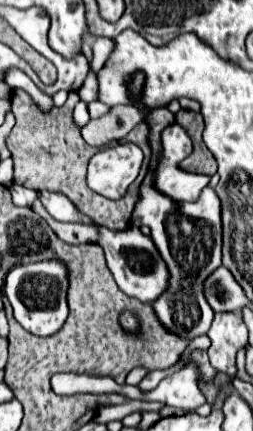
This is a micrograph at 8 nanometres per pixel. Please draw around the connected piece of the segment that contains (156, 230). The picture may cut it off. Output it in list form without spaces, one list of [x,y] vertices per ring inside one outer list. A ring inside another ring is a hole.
[[[160,107],[160,109],[152,109],[148,113],[148,119],[146,123],[150,125],[150,147],[152,147],[152,163],[150,163],[150,173],[146,175],[142,187],[140,187],[140,201],[134,209],[134,215],[132,215],[132,221],[136,221],[136,225],[146,225],[150,227],[150,237],[154,241],[154,247],[158,249],[160,257],[164,259],[166,267],[168,267],[168,287],[166,291],[152,303],[154,307],[154,313],[158,317],[158,321],[162,323],[162,327],[178,337],[184,337],[184,339],[194,339],[198,335],[204,335],[212,323],[212,317],[214,317],[214,311],[212,307],[208,305],[206,297],[204,297],[204,281],[220,267],[220,249],[222,249],[222,221],[220,221],[220,199],[218,195],[214,193],[212,187],[206,187],[202,191],[202,195],[198,197],[198,201],[192,201],[192,203],[176,203],[172,199],[168,199],[166,195],[160,195],[154,187],[152,187],[152,171],[156,167],[156,159],[158,159],[158,153],[160,153],[160,131],[168,125],[168,123],[174,123],[174,115],[166,109],[166,107]]]

